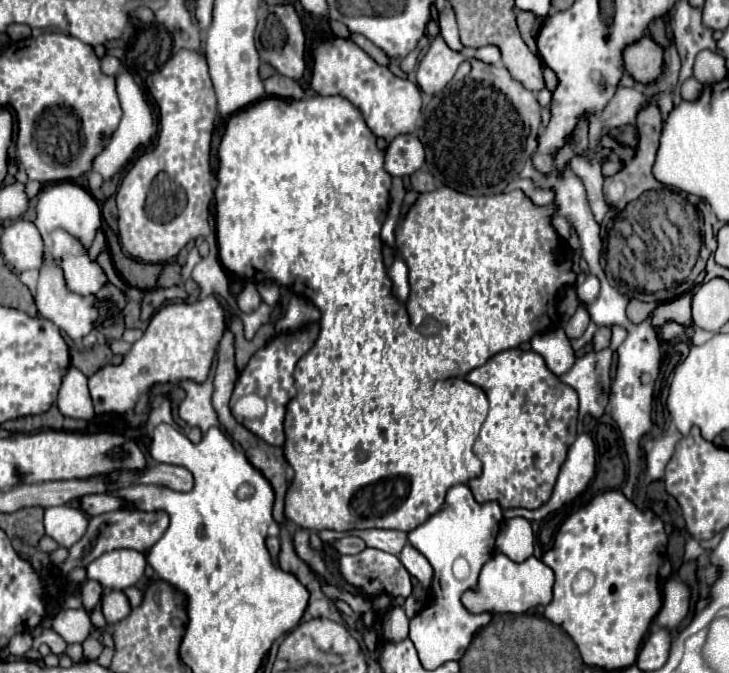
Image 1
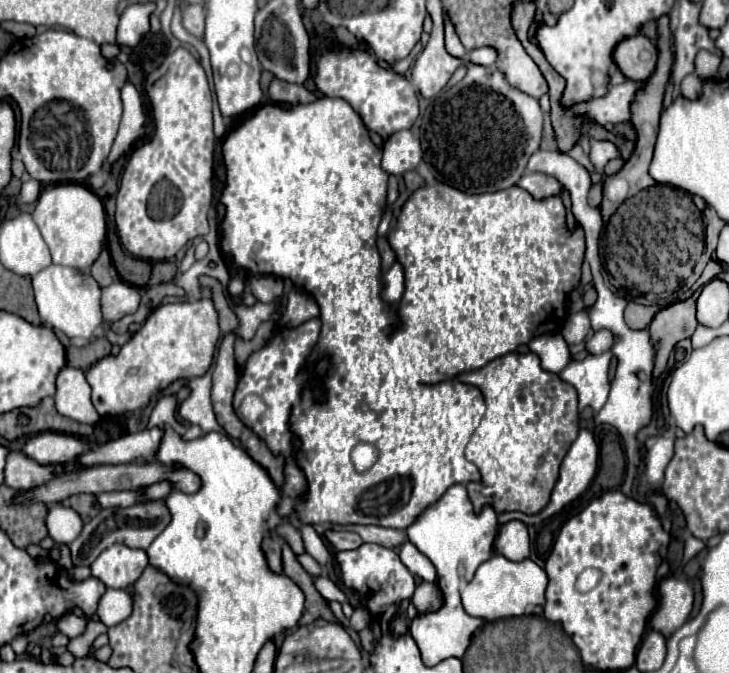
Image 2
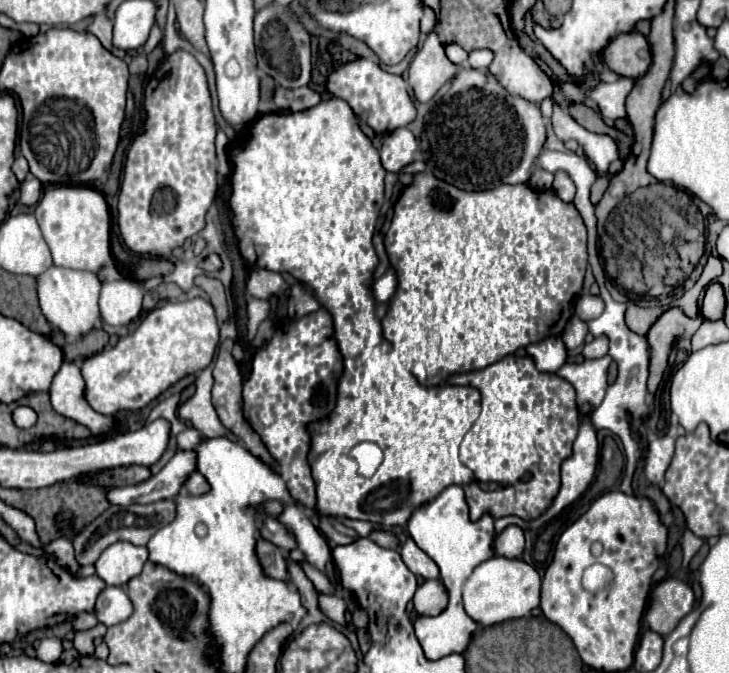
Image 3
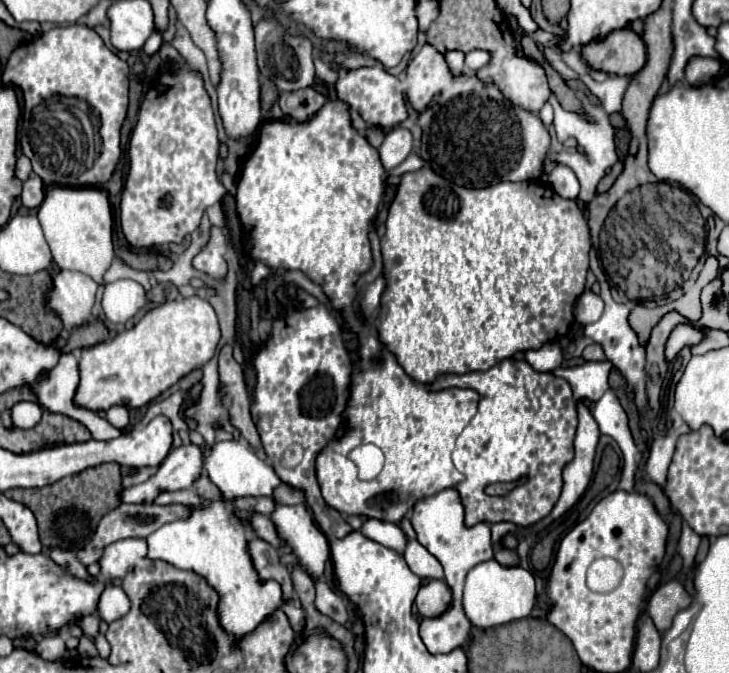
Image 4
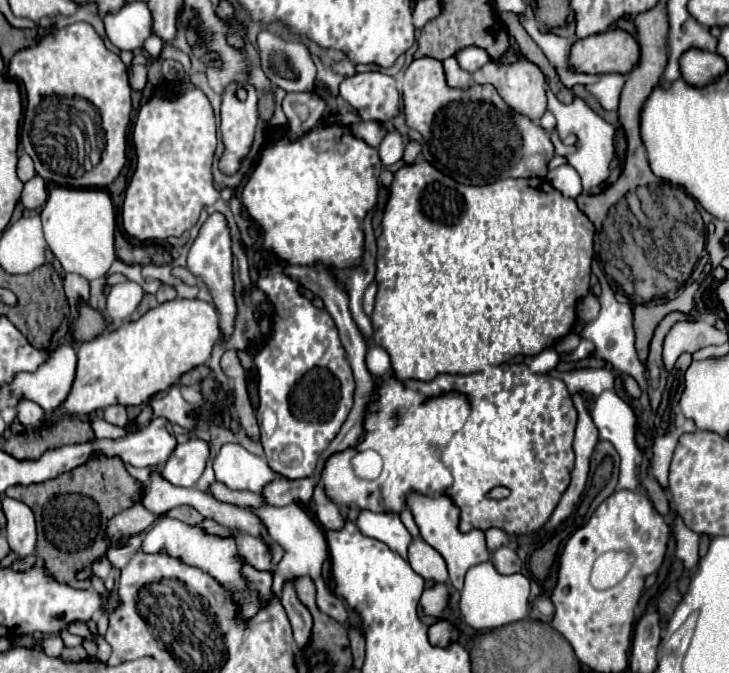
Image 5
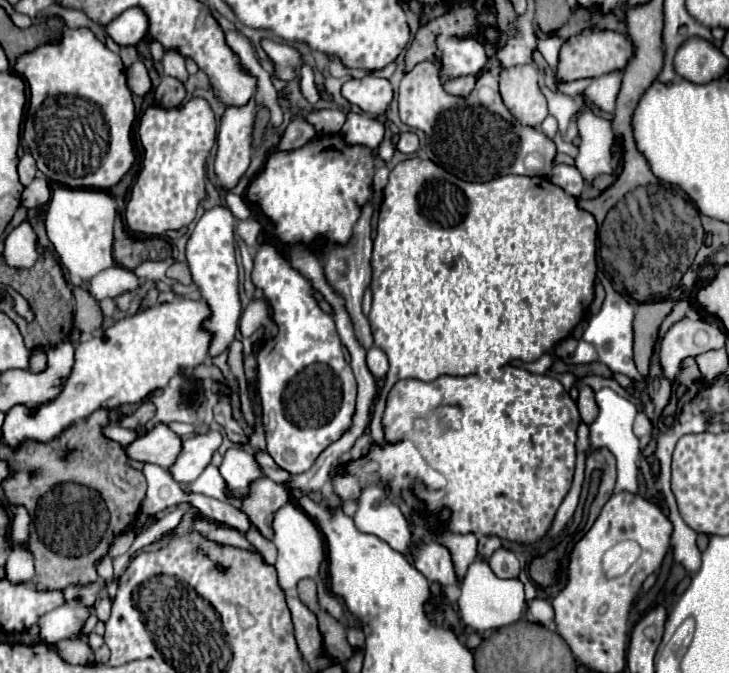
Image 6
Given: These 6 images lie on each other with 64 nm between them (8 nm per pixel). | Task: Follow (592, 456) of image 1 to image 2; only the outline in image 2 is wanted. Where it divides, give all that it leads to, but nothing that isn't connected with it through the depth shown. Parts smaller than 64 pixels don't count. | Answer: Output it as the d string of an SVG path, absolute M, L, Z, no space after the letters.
M582 430L582 432L578 434L578 438L574 440L574 444L570 446L568 454L564 456L564 462L562 462L560 466L560 478L558 478L558 482L556 482L556 486L554 486L554 492L552 492L550 504L548 504L542 512L538 512L536 516L528 516L528 514L524 514L524 512L502 512L502 514L500 514L500 524L510 522L510 520L522 520L522 522L528 524L528 526L539 526L540 523L542 526L548 518L560 511L568 504L568 502L576 500L586 491L596 476L598 465L599 446L595 441L594 436L592 436L588 430Z

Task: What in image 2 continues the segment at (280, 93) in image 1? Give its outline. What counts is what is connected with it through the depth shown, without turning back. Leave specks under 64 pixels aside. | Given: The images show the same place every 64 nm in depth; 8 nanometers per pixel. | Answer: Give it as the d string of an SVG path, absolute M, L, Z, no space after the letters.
M274 78L270 82L268 98L276 104L306 104L306 102L316 100L314 94L308 92L304 86L290 84L290 82L284 82L284 80L278 80L278 78Z

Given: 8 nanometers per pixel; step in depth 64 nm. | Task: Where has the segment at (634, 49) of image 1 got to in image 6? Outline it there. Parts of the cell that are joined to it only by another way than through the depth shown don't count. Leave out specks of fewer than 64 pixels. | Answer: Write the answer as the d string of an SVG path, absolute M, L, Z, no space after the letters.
M594 30L588 34L582 32L564 42L560 50L560 64L558 64L556 78L558 82L564 82L564 80L578 80L578 78L596 78L608 72L624 70L632 54L634 54L634 46L630 38L620 32L612 32L612 30Z

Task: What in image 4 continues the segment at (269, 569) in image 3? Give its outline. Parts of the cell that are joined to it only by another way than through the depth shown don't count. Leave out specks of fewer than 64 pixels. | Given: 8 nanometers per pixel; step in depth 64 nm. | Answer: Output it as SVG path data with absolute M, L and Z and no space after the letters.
M250 536L248 538L248 552L254 560L256 572L262 580L276 580L282 584L284 598L292 600L292 580L290 580L290 570L280 562L280 550L274 548L272 544Z

